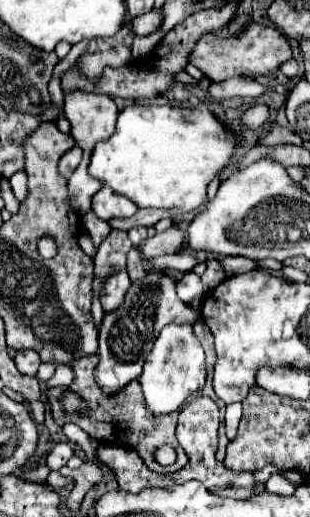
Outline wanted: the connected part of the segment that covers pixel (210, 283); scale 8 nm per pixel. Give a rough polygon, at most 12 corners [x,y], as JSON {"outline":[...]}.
{"outline":[[217,259],[207,261],[201,275],[205,291],[223,281],[223,267]]}

